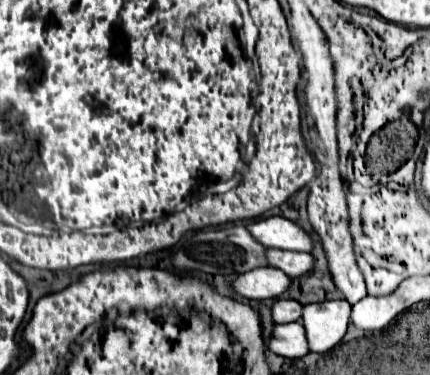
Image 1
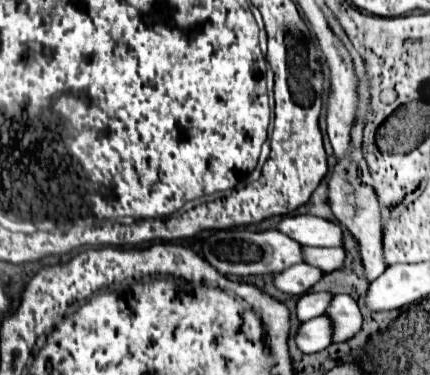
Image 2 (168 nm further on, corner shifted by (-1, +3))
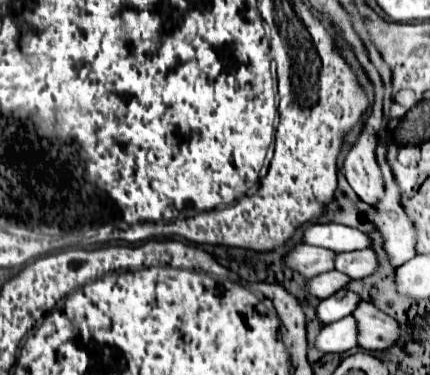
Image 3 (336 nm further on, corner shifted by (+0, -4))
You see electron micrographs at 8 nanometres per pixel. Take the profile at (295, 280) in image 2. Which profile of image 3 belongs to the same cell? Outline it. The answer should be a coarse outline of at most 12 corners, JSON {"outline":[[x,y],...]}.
{"outline":[[340,271],[308,279],[304,287],[318,299],[340,291],[350,281]]}

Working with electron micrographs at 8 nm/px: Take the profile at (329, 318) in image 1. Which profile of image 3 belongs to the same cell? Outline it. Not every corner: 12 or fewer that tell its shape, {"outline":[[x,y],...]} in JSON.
{"outline":[[360,301],[358,347],[382,351],[400,337],[398,323]]}

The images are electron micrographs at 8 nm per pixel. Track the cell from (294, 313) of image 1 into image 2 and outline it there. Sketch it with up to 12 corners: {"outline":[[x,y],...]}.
{"outline":[[307,292],[297,302],[301,322],[323,316],[331,292]]}

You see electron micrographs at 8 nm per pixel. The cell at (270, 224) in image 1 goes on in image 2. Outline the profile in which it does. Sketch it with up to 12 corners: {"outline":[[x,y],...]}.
{"outline":[[285,216],[279,230],[305,246],[343,246],[337,222]]}

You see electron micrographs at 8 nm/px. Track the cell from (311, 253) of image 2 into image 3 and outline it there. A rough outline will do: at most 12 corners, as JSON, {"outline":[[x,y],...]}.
{"outline":[[350,251],[334,257],[334,269],[362,279],[376,269],[374,251]]}

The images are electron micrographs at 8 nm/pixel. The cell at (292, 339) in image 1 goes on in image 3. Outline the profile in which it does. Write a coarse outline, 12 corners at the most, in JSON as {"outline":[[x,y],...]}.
{"outline":[[352,317],[324,325],[314,345],[322,353],[356,347]]}

